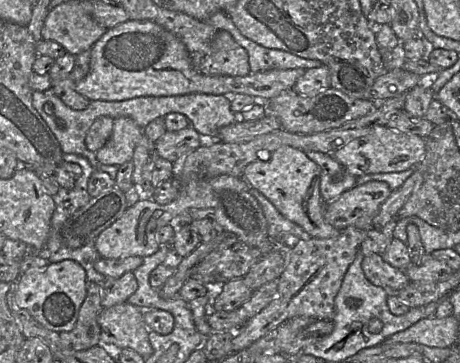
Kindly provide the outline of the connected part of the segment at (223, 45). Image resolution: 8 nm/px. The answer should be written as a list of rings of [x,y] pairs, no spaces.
[[[220,30],[211,41],[210,54],[204,57],[200,72],[207,76],[246,76],[251,73],[248,52],[228,31]]]

